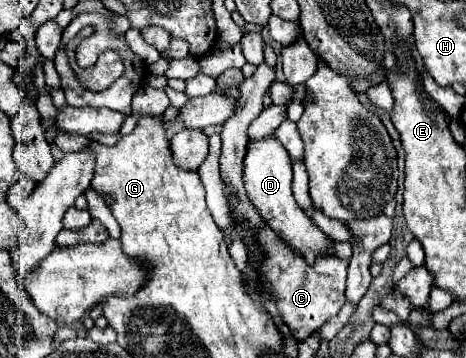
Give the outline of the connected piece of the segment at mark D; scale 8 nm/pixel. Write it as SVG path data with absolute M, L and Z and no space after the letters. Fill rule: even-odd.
M275 134L267 136L267 140L253 140L247 146L247 154L243 160L243 184L249 200L259 210L261 218L287 242L291 248L303 252L307 264L313 264L319 254L329 254L331 240L305 216L305 212L297 206L291 192L291 160L283 144L275 140Z

